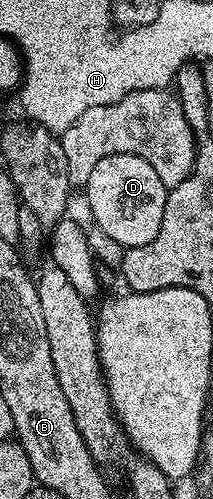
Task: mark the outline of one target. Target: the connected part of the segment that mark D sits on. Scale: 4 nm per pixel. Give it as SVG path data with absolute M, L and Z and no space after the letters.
M113 154L101 158L101 162L93 166L93 174L89 174L85 191L90 219L98 222L101 230L115 242L124 246L153 242L161 228L169 190L145 158L137 158L137 154Z

